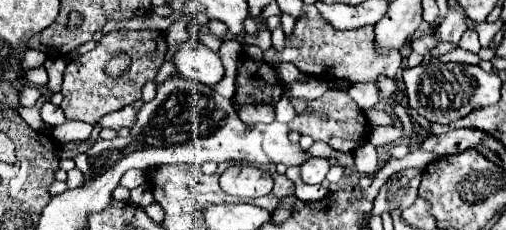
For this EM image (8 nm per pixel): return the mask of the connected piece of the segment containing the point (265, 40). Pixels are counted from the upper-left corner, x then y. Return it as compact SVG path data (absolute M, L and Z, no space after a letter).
M263 25L259 37L249 37L249 35L245 35L241 43L243 43L243 45L245 45L245 43L251 43L251 45L261 47L263 51L269 51L269 49L271 49L271 33L269 33L269 31L265 29L265 25Z

